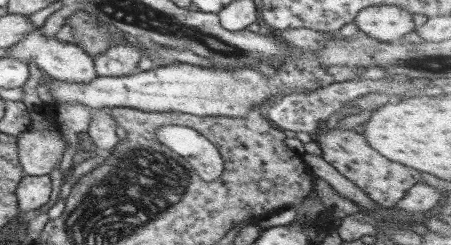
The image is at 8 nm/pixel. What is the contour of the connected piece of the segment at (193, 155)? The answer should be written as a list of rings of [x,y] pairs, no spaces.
[[[161,125],[156,128],[155,138],[182,157],[196,171],[201,181],[212,182],[225,169],[218,149],[196,129],[181,125]]]

